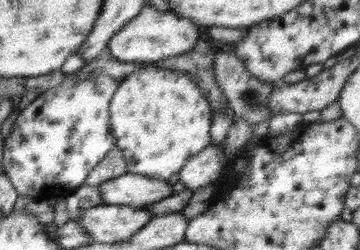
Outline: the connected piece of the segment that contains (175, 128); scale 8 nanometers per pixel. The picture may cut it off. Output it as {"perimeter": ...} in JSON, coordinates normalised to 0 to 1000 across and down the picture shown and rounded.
{"perimeter":[[[383,264],[331,336],[303,420],[306,508],[356,688],[467,720],[539,616],[583,584],[583,408],[522,304],[444,264]]]}

